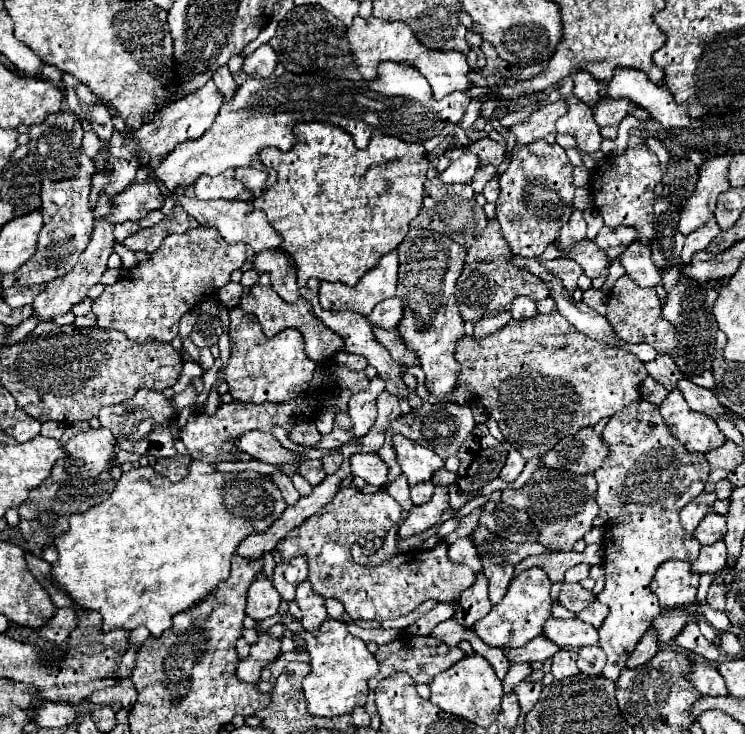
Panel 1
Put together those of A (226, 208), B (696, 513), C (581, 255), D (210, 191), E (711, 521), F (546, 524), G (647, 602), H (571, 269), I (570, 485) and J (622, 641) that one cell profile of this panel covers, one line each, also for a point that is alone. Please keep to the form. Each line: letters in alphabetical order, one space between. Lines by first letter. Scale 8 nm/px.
A
B
C
D
E
F I
G J
H

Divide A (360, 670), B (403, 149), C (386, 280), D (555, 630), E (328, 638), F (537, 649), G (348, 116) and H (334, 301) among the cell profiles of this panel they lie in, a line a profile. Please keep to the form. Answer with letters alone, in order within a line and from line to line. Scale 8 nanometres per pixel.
A E
B
C H
D
F
G

